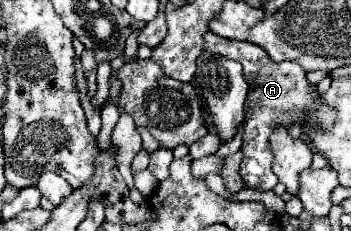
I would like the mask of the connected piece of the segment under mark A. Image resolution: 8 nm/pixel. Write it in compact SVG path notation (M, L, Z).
M208 31L204 35L204 51L210 51L214 55L234 59L242 65L242 75L250 85L248 91L248 101L246 101L246 119L244 119L244 133L242 133L242 165L240 165L240 177L244 181L244 187L248 189L260 189L260 191L270 191L276 183L278 177L272 173L272 151L268 147L268 137L270 131L278 125L290 127L292 123L302 123L306 129L308 125L314 127L330 127L334 123L334 111L328 107L322 107L318 103L320 95L308 93L308 79L304 75L304 69L298 67L298 63L274 63L264 49L258 45L246 43L246 41L234 41L234 39L224 39L220 35L214 35Z

